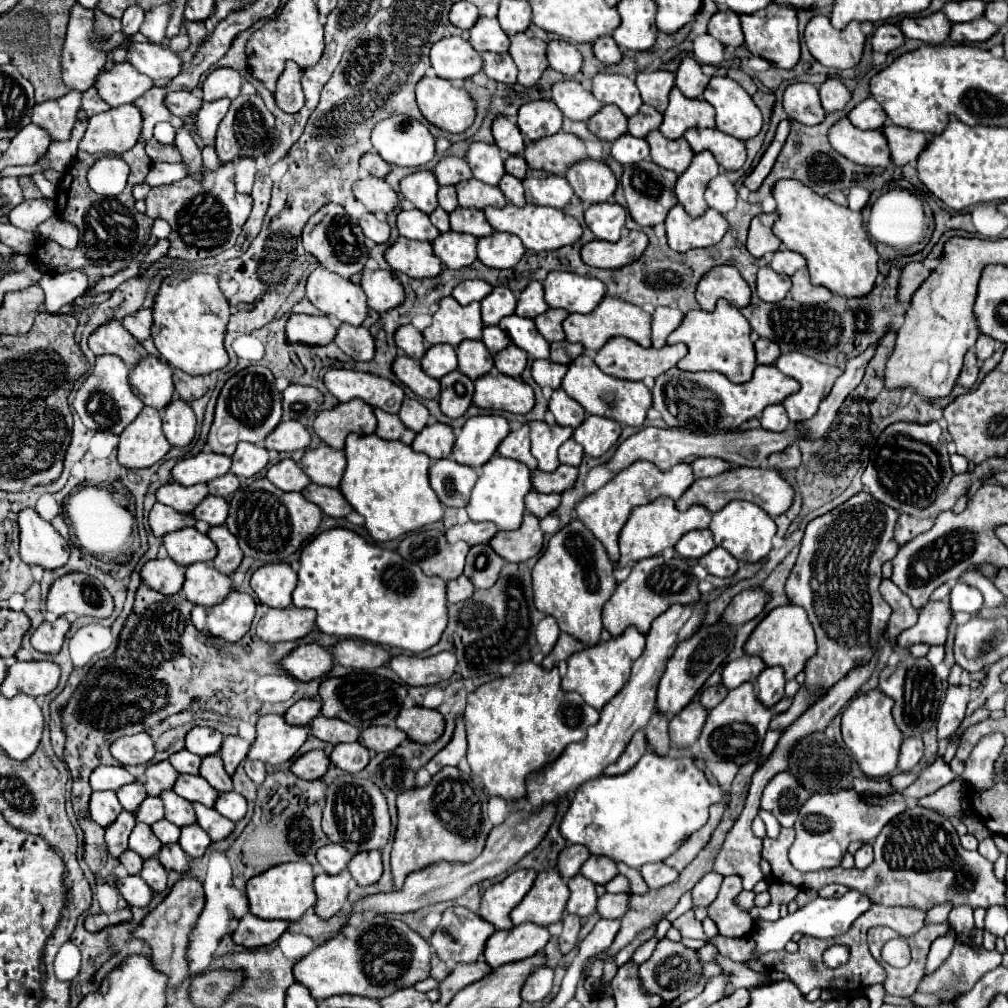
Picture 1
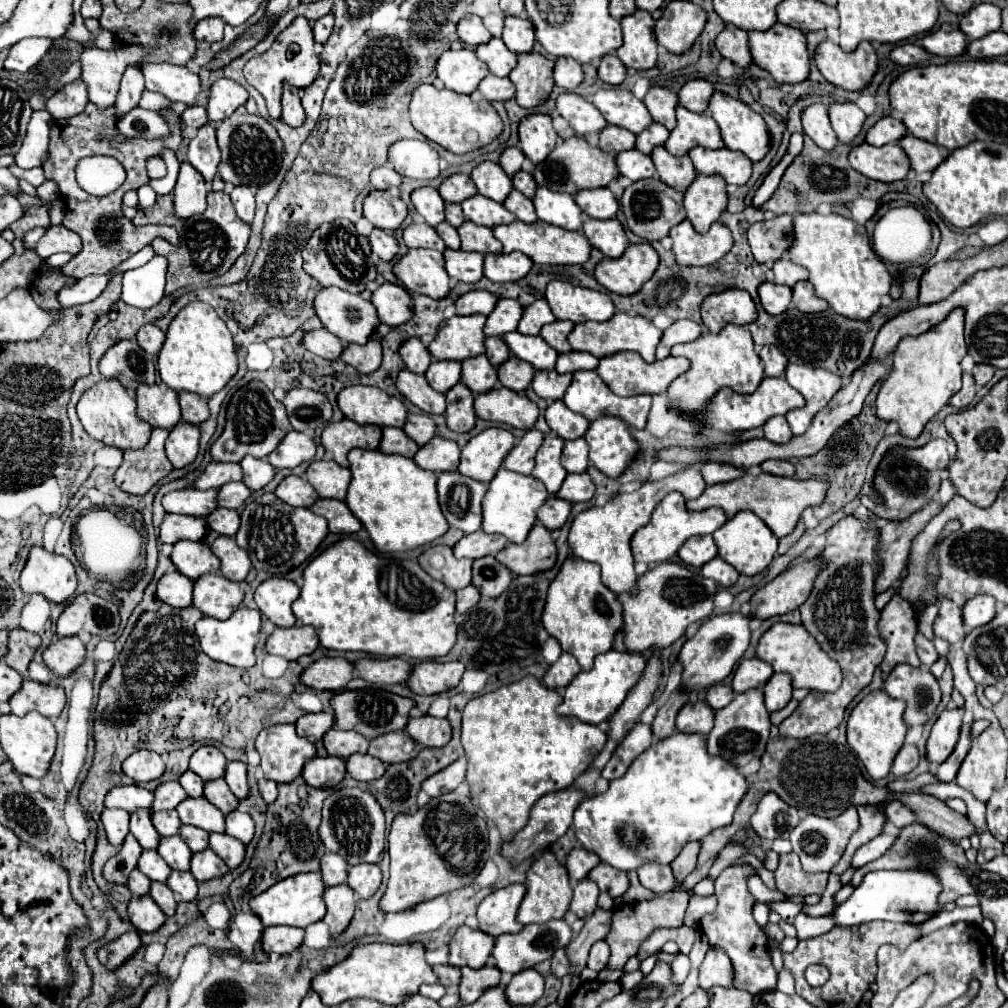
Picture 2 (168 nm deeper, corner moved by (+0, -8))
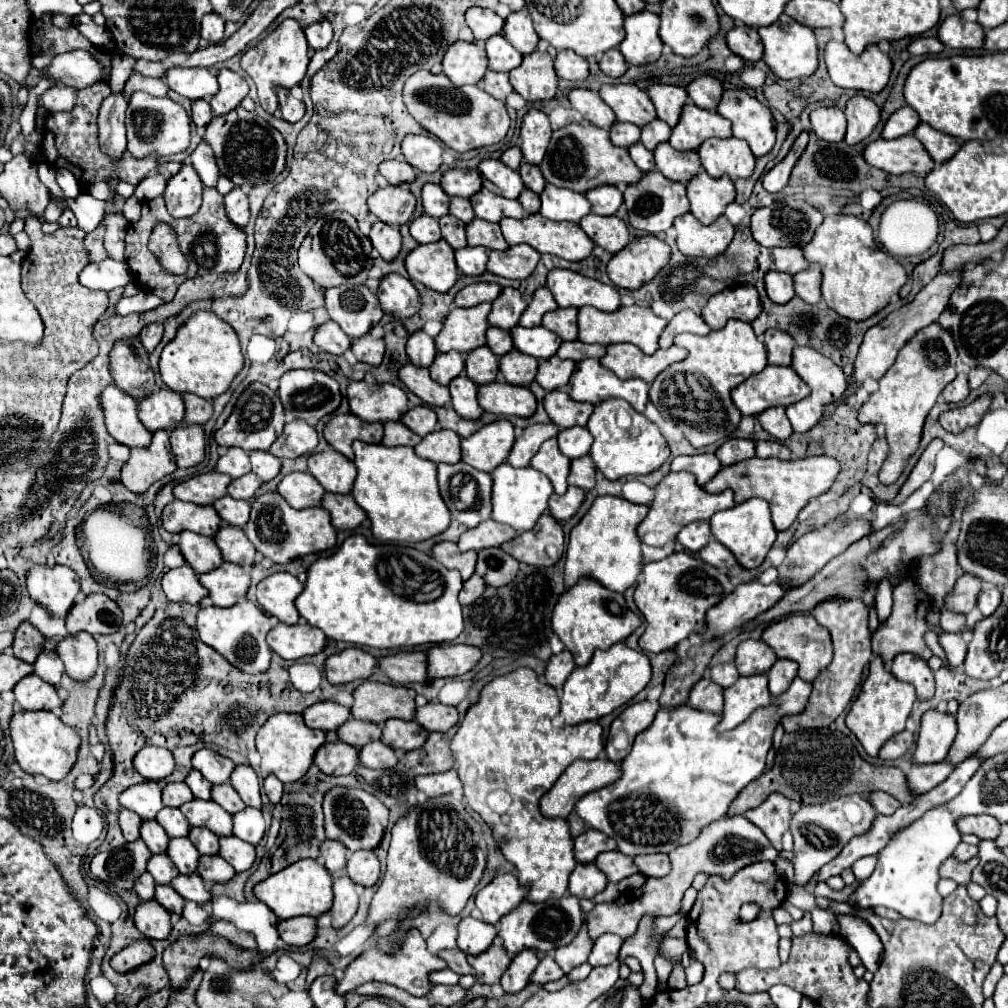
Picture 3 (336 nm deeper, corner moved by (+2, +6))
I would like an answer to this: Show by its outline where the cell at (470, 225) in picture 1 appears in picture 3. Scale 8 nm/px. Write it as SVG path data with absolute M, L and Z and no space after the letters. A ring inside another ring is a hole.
M474 218L466 226L466 236L468 236L468 246L484 246L488 250L500 250L500 248L508 250L498 224L490 224Z

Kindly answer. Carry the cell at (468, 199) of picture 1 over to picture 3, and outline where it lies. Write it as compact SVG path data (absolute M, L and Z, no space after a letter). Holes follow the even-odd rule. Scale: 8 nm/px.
M484 188L478 194L474 194L470 198L470 202L472 202L472 208L476 212L476 218L482 218L486 222L500 222L506 216L518 218L518 220L526 218L526 212L518 200L500 198L500 196L496 196Z

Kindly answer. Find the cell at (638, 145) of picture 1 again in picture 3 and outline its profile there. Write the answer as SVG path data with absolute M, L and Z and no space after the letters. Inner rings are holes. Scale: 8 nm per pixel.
M638 142L638 144L634 144L634 146L630 146L630 156L632 156L632 160L634 160L634 164L646 174L646 172L652 172L654 170L654 156L652 156L652 152L650 150L646 150L644 148L644 144L642 142Z

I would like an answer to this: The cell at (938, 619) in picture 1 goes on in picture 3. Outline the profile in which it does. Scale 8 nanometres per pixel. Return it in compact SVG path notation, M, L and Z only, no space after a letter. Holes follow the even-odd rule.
M962 574L954 586L954 592L946 598L946 606L954 612L962 612L968 614L974 606L976 606L976 598L982 590L980 578L976 578L974 574Z

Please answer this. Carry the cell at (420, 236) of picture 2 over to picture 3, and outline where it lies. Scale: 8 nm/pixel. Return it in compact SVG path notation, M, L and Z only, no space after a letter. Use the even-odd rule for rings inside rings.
M422 214L420 218L416 218L410 224L410 234L414 240L418 240L418 244L430 244L430 242L438 242L442 238L438 220L434 220L432 216L426 216L426 214Z

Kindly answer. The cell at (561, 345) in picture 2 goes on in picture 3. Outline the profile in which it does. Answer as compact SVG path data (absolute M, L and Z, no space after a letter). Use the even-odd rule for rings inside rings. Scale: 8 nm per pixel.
M558 308L554 312L544 314L542 326L556 332L562 340L576 340L578 338L578 310L576 308Z

